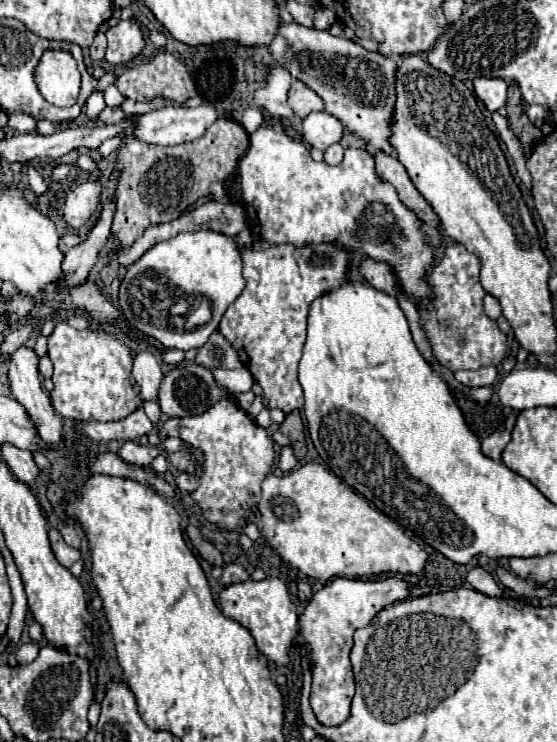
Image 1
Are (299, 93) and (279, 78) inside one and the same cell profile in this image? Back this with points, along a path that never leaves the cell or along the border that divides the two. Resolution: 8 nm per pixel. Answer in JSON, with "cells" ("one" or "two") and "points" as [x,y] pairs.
{"cells":"two","points":[[293,79],[290,91],[288,92],[288,102],[290,103],[291,109],[294,111],[296,119]]}

